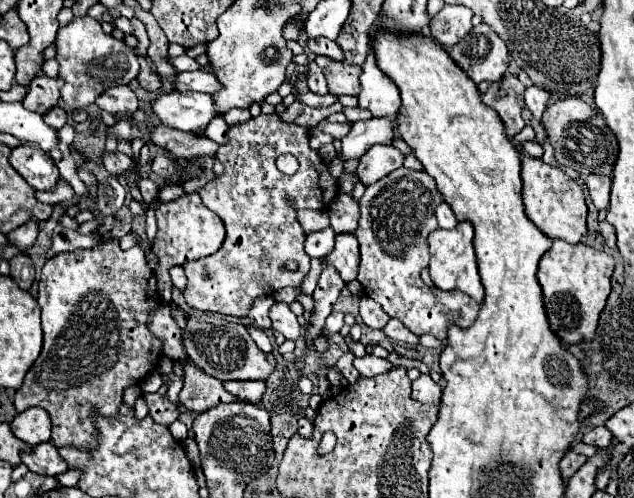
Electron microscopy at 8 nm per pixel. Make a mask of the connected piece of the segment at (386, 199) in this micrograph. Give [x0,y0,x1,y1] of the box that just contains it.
[356,168,480,340]

